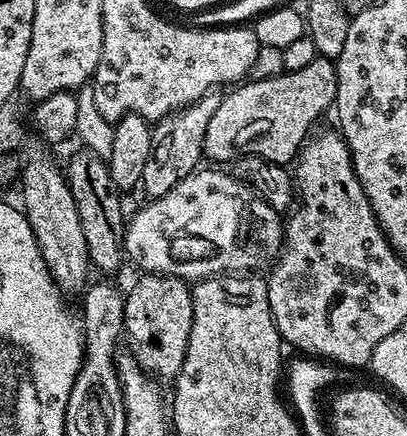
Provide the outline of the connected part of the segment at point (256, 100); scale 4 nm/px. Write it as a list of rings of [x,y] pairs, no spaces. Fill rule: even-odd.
[[[315,57],[311,63],[304,65],[304,69],[281,74],[270,75],[267,79],[251,78],[249,81],[227,90],[225,92],[227,95],[223,94],[219,98],[216,113],[212,113],[212,121],[208,121],[208,130],[204,132],[202,153],[207,160],[215,159],[218,162],[215,164],[226,165],[233,160],[241,159],[244,155],[255,155],[283,165],[295,162],[298,152],[302,149],[302,144],[311,134],[310,126],[326,110],[329,112],[333,108],[338,84],[338,69],[335,60]]]

